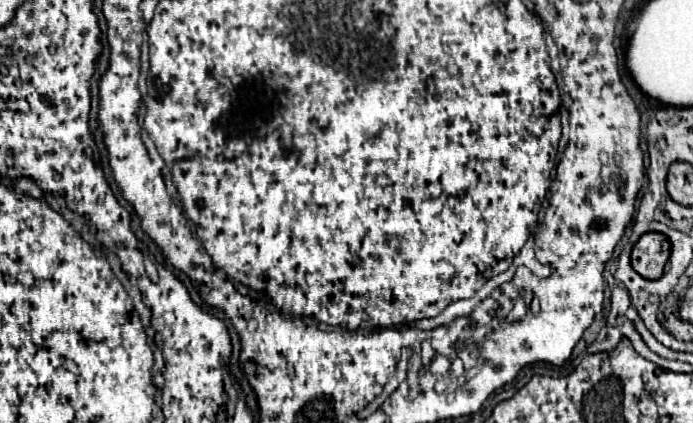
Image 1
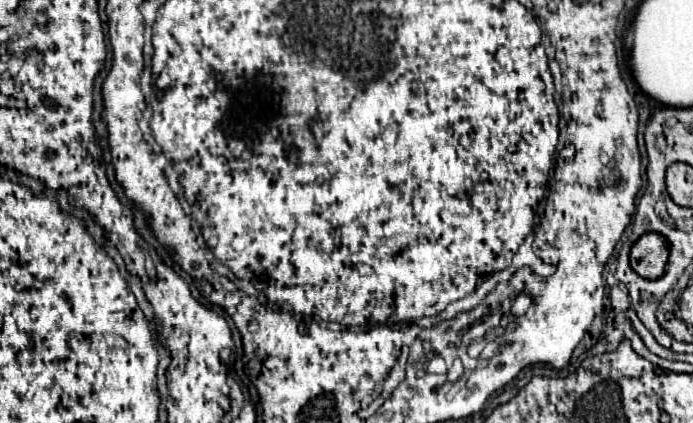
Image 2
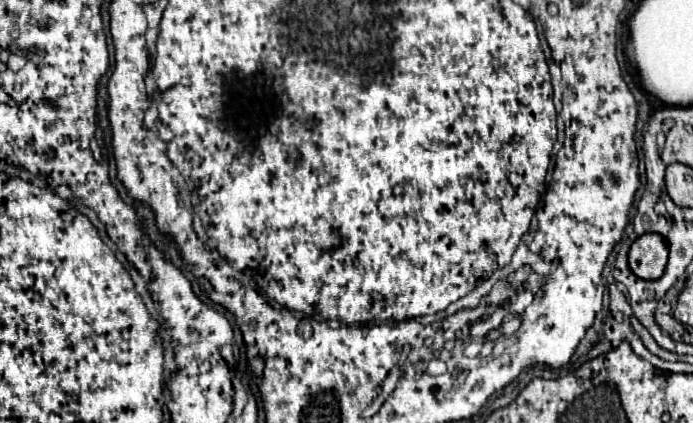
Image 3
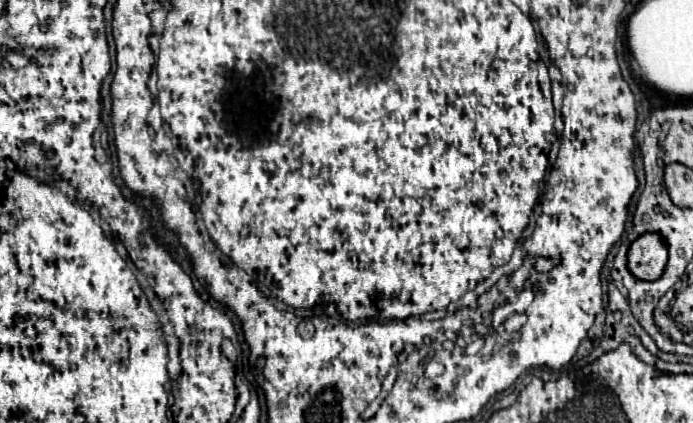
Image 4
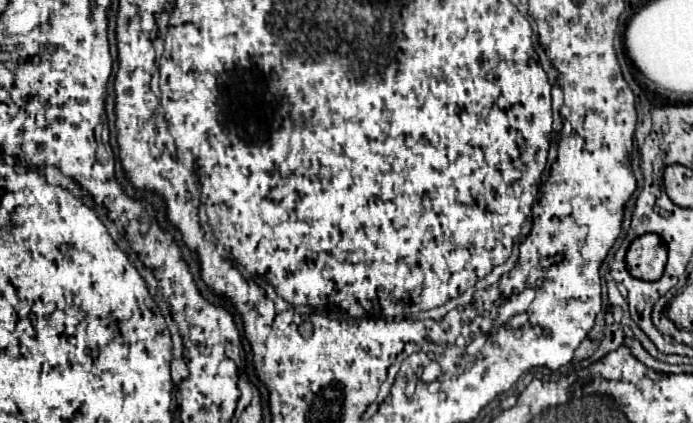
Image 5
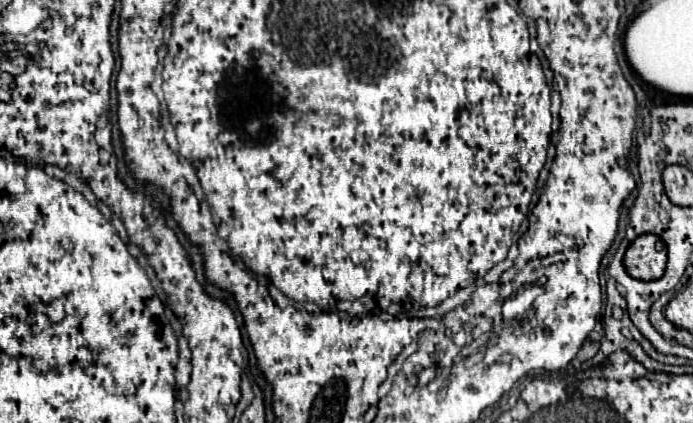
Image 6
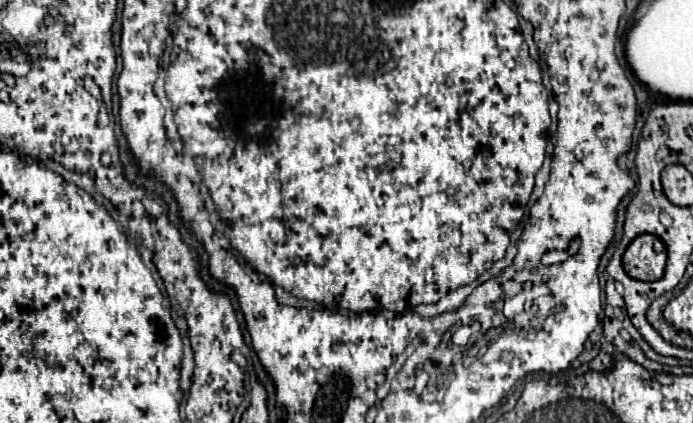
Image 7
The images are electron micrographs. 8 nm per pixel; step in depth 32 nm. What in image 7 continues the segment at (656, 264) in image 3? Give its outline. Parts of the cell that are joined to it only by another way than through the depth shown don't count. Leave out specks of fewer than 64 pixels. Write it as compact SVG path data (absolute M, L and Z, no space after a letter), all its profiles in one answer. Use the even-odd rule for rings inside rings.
M642 234L626 248L622 264L628 276L636 280L658 280L666 268L666 250L654 250L656 236Z

